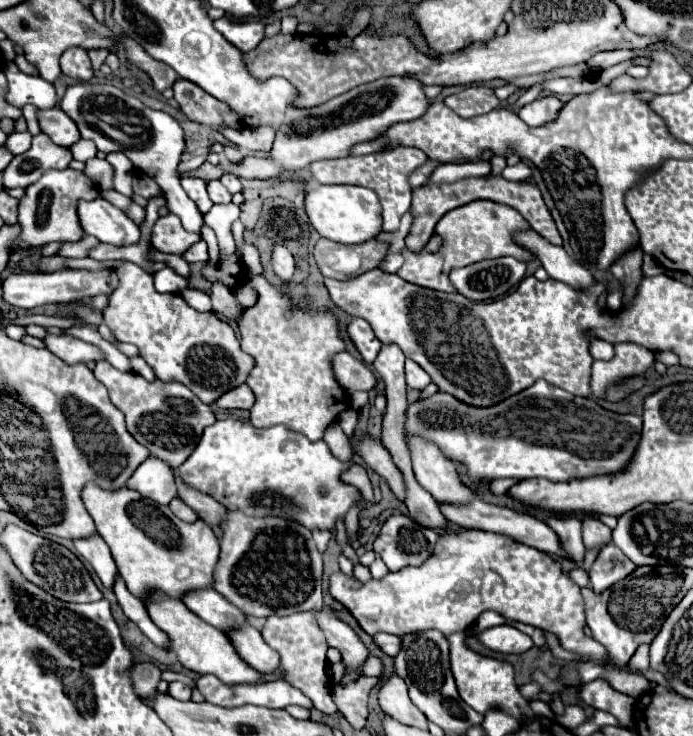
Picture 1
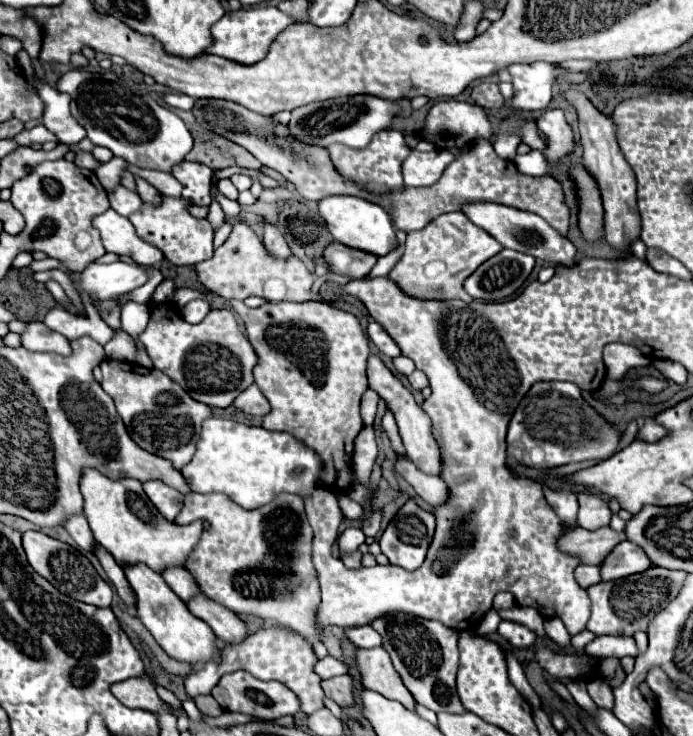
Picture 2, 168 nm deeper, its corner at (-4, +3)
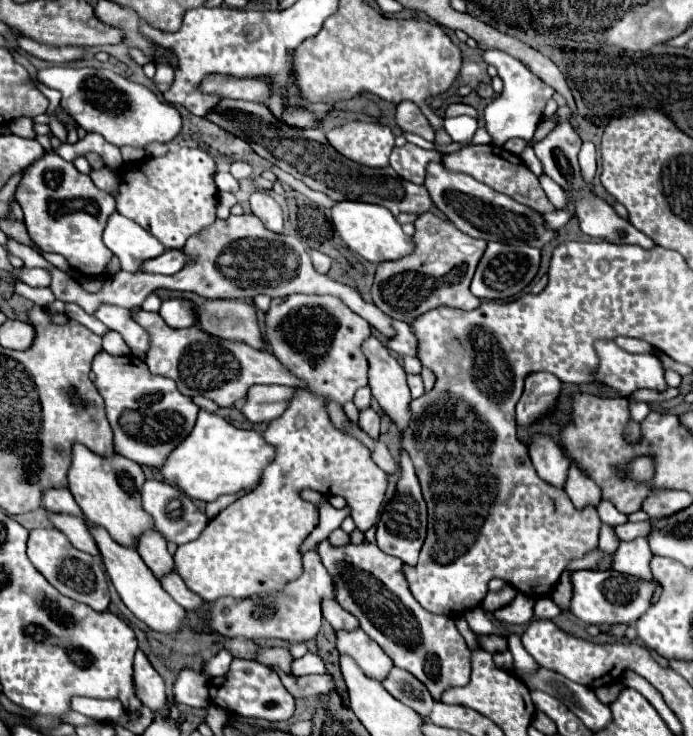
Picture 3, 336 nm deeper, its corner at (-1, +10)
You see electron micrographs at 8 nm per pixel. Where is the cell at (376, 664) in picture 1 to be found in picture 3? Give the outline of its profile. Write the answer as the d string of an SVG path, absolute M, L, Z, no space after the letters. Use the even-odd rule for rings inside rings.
M305 654L303 658L293 660L291 664L291 674L295 676L305 676L305 674L325 674L325 664L321 662L321 658L317 658L317 654Z

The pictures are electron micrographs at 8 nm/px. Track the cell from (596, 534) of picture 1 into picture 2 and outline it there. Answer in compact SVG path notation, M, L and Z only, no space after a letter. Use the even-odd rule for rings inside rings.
M580 493L578 501L580 501L580 511L578 511L580 527L584 527L588 531L596 531L610 523L612 511L602 497L598 497L594 493Z

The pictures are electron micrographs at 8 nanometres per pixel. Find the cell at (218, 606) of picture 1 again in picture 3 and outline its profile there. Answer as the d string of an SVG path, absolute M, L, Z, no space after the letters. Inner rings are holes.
M145 530L135 542L135 550L157 578L175 570L173 556L167 552L167 542L161 538L161 534L153 530Z

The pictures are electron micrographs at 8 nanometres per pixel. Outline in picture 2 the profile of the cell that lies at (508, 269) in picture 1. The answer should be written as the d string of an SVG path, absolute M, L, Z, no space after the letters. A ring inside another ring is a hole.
M502 249L496 257L482 263L466 281L464 289L472 299L500 301L514 295L534 269L534 257Z

